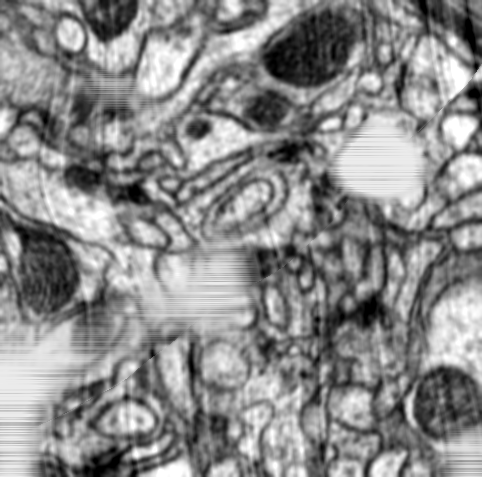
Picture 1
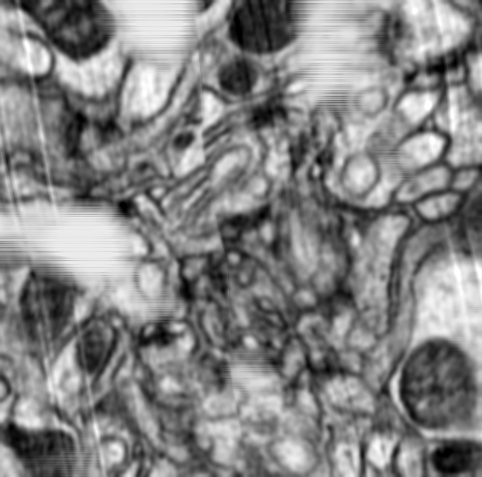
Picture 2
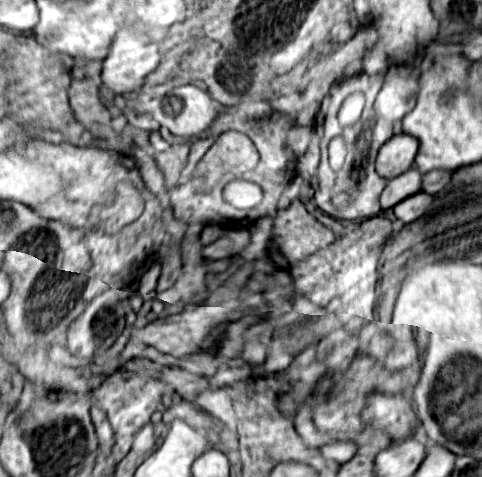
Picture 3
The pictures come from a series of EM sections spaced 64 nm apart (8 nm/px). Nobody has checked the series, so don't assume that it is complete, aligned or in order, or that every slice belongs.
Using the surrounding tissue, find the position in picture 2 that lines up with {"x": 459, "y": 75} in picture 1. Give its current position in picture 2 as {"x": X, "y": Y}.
{"x": 452, "y": 19}

